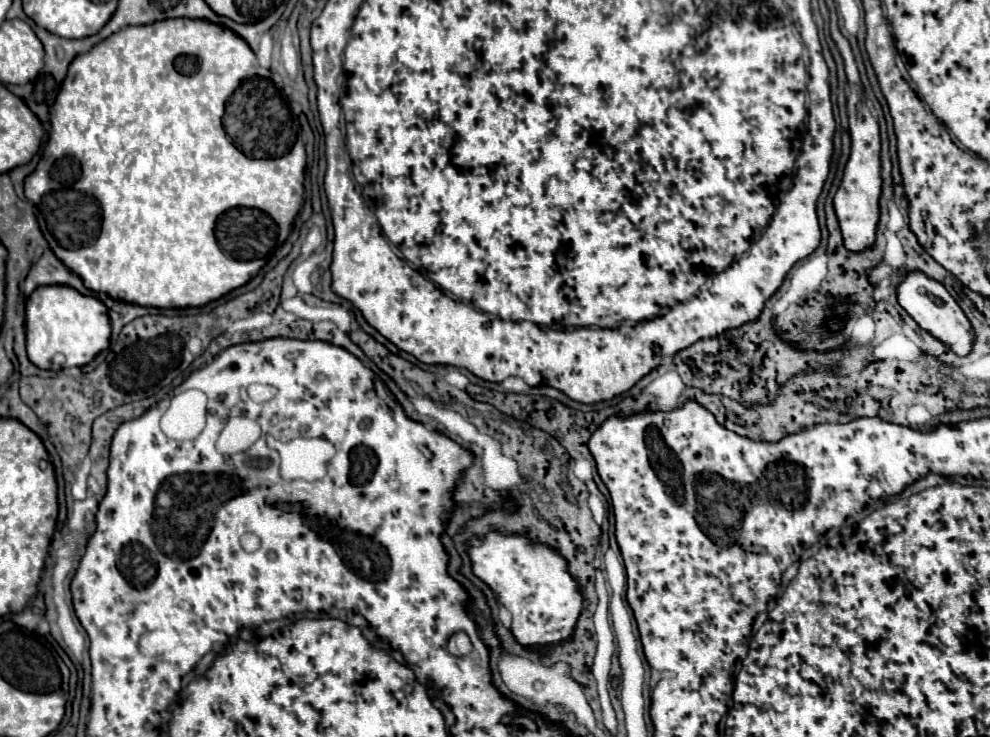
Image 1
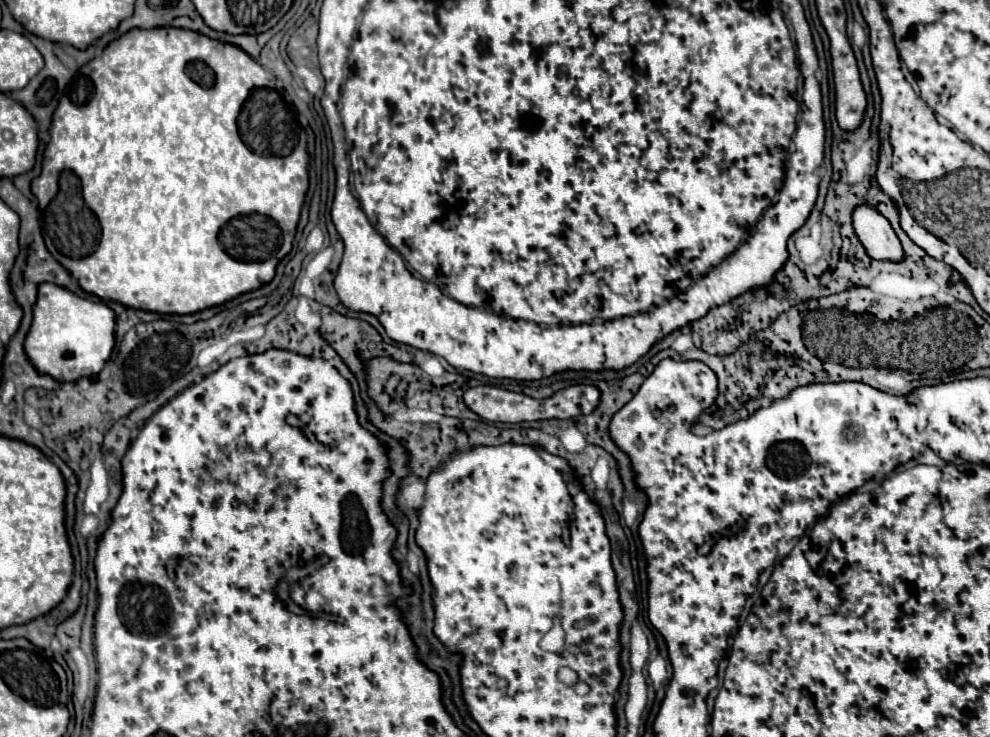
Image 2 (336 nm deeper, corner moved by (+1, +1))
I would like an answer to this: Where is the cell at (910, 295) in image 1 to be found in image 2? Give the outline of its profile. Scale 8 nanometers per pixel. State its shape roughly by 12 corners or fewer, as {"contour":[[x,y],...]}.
{"contour":[[875,205],[853,209],[853,229],[873,259],[903,259]]}

